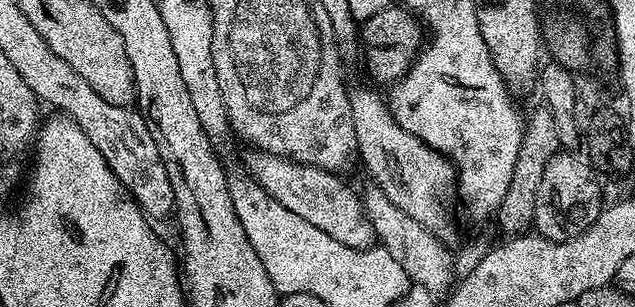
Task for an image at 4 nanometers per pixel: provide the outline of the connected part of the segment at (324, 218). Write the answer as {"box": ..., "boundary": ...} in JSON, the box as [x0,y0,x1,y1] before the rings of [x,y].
{"box":[252,153,375,251],"boundary":[[[259,153],[258,165],[252,175],[272,198],[278,199],[282,206],[301,215],[306,222],[329,234],[336,242],[351,249],[364,251],[375,245],[375,232],[372,222],[364,209],[363,199],[342,180],[337,173],[324,171],[320,167],[299,164],[282,156]]]}

